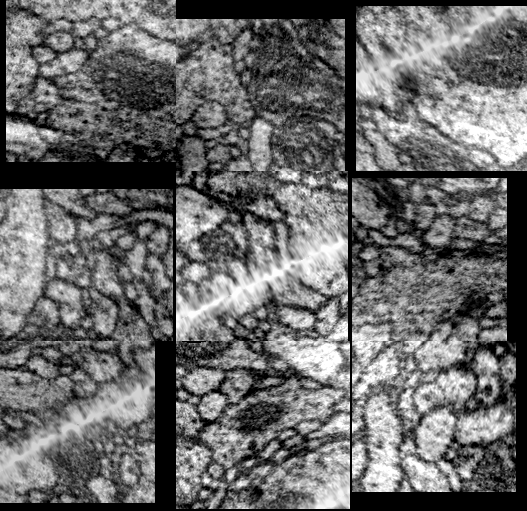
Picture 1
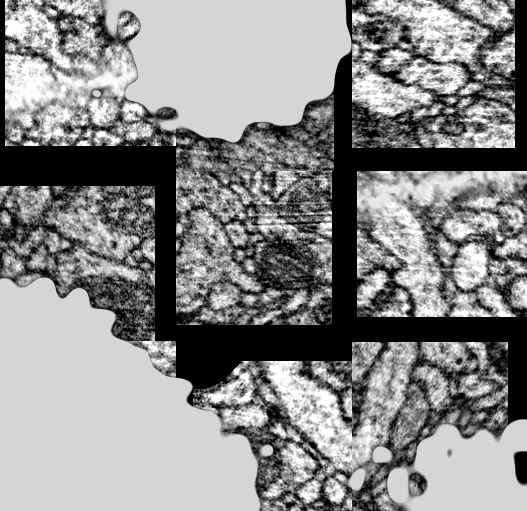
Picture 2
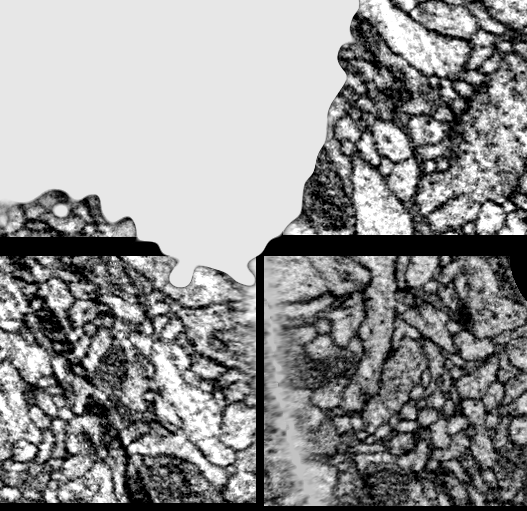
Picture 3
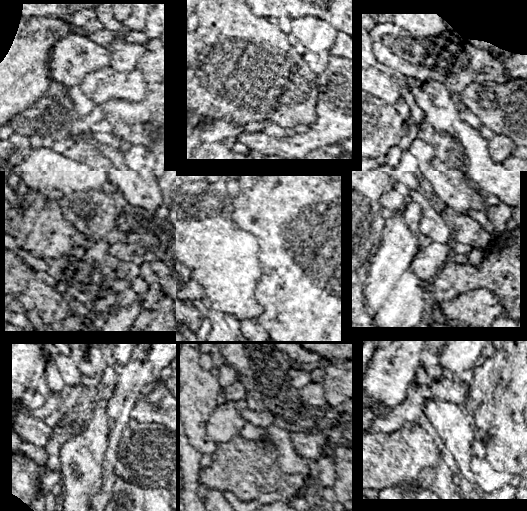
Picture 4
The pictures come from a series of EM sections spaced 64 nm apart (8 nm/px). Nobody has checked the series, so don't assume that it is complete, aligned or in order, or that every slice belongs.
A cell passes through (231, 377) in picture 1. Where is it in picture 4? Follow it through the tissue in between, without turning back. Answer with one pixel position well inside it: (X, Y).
(380, 84)

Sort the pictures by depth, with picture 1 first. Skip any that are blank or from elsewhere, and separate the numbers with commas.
1, 2, 3, 4

